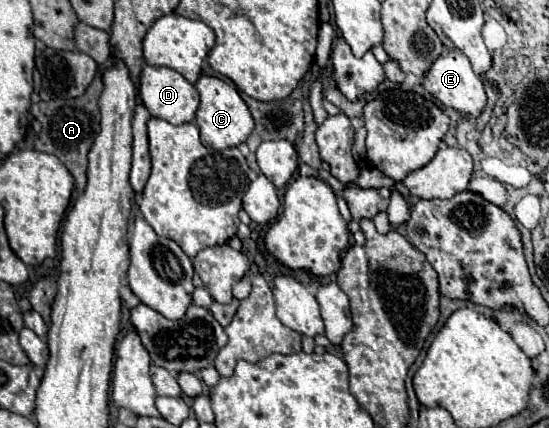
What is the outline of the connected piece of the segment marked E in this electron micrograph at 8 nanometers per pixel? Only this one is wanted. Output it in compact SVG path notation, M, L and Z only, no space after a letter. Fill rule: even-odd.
M448 48L442 52L442 56L430 66L426 76L422 76L422 86L430 94L434 94L444 106L450 106L462 114L478 116L486 106L486 94L484 94L484 84L480 76L474 74L470 60L456 48Z

